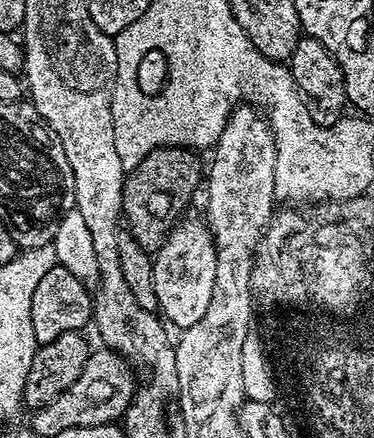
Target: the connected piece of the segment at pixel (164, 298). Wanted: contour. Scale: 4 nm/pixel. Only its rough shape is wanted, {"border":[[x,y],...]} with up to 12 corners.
{"border":[[181,219],[152,261],[169,325],[206,314],[216,247],[203,219]]}

